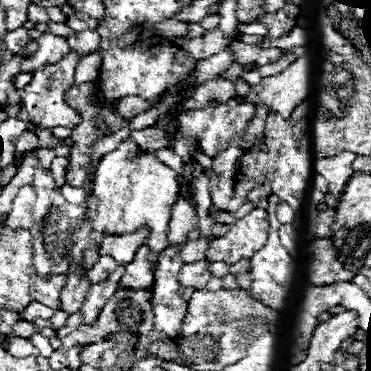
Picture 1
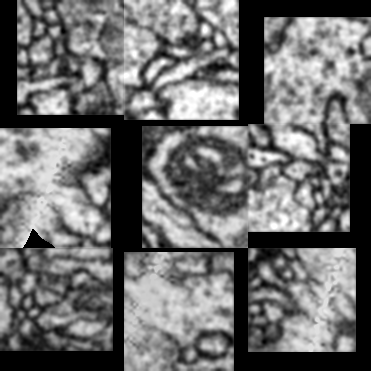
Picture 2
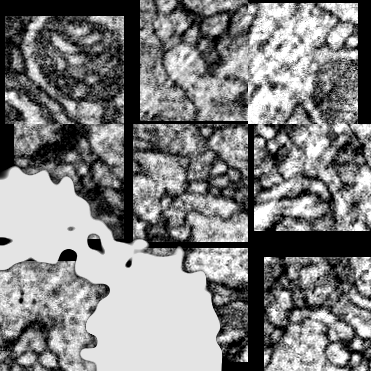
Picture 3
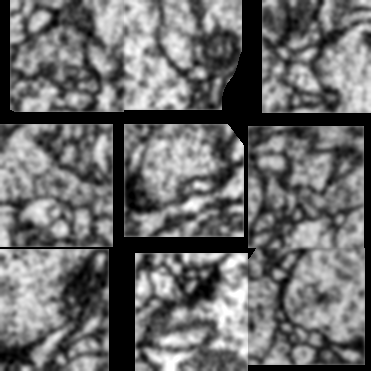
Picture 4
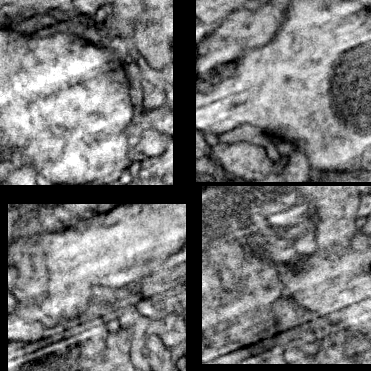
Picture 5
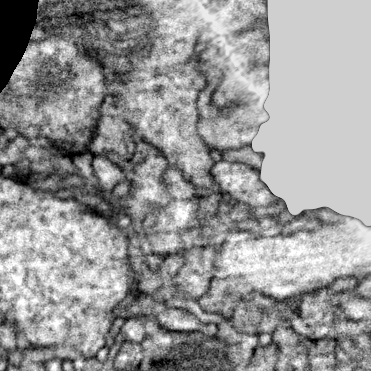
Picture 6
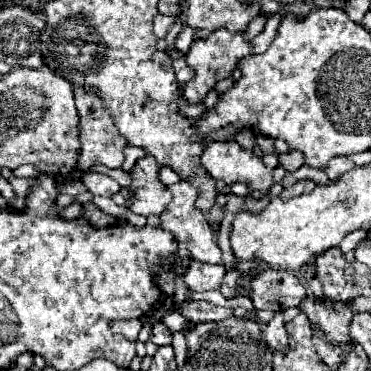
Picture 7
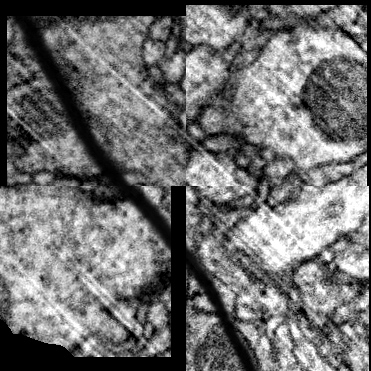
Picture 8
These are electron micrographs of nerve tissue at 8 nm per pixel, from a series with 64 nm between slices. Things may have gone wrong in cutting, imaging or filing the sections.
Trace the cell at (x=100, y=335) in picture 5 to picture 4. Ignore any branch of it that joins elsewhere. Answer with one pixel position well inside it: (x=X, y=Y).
(x=303, y=77)

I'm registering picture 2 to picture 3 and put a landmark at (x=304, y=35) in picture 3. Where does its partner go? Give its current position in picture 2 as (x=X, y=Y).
(x=339, y=39)

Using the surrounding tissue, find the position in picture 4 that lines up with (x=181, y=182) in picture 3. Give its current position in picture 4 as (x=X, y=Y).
(x=304, y=174)

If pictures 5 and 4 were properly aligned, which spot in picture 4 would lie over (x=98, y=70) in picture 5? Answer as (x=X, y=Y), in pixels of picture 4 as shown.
(x=11, y=338)

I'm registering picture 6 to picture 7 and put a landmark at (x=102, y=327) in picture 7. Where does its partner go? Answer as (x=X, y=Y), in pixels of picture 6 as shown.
(x=76, y=311)

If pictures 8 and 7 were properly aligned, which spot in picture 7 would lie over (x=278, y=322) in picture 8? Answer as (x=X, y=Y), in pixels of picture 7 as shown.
(x=295, y=312)

